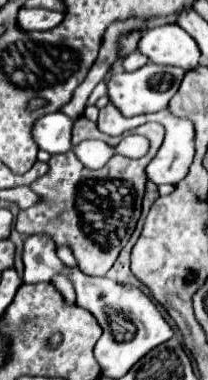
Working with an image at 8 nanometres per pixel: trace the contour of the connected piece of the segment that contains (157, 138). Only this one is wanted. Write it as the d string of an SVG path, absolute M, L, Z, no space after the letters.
M145 123L129 133L139 133L151 141L151 149L141 159L127 159L113 155L101 169L85 167L73 151L51 157L51 171L29 185L41 201L25 211L19 211L17 231L25 237L35 233L49 235L57 247L65 245L73 251L77 267L85 275L103 277L115 263L119 251L131 239L141 215L141 201L145 195L145 167L163 143L163 127L159 123Z

